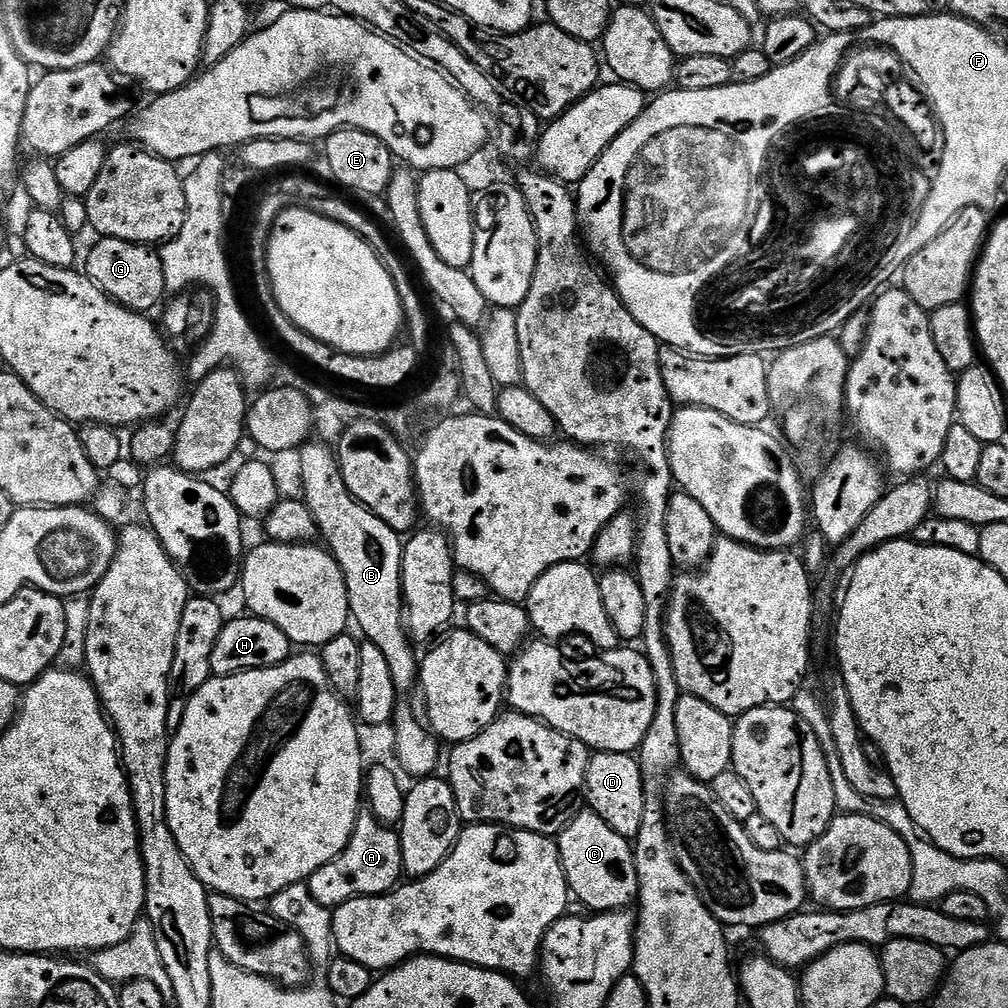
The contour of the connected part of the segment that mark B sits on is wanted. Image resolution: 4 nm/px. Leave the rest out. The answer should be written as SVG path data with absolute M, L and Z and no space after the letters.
M309 442L304 445L303 448L299 449L298 457L300 456L300 484L304 487L304 493L302 493L302 499L305 504L307 504L310 514L314 518L316 523L317 533L322 537L324 536L323 543L326 545L327 551L332 553L334 559L338 562L338 566L342 570L344 575L344 581L346 582L346 594L348 595L348 610L351 619L354 624L364 631L363 639L375 646L378 646L382 653L386 656L387 665L390 668L391 677L394 680L394 686L396 691L400 694L405 694L411 690L415 689L418 684L418 652L416 652L412 647L414 647L413 641L410 639L408 630L406 627L406 621L404 619L404 591L402 590L402 554L404 553L404 540L402 539L401 533L390 530L390 526L386 526L386 522L382 522L382 518L378 518L370 510L366 510L366 506L362 506L354 497L350 494L350 490L346 490L346 482L342 478L340 473L340 461L336 459L336 453L330 447L327 448L324 444L316 444L317 442Z

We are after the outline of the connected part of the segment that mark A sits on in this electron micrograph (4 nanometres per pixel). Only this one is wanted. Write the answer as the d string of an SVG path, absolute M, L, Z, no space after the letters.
M364 810L356 817L352 837L343 851L318 869L306 883L314 902L334 910L359 896L384 896L401 883L404 875L399 831L395 827L387 828L374 813Z

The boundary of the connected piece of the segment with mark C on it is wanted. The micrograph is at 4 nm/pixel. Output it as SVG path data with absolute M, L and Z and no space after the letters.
M581 810L560 833L558 843L568 891L588 907L585 909L593 913L618 912L637 903L640 887L633 845L622 834L614 834L596 812Z

